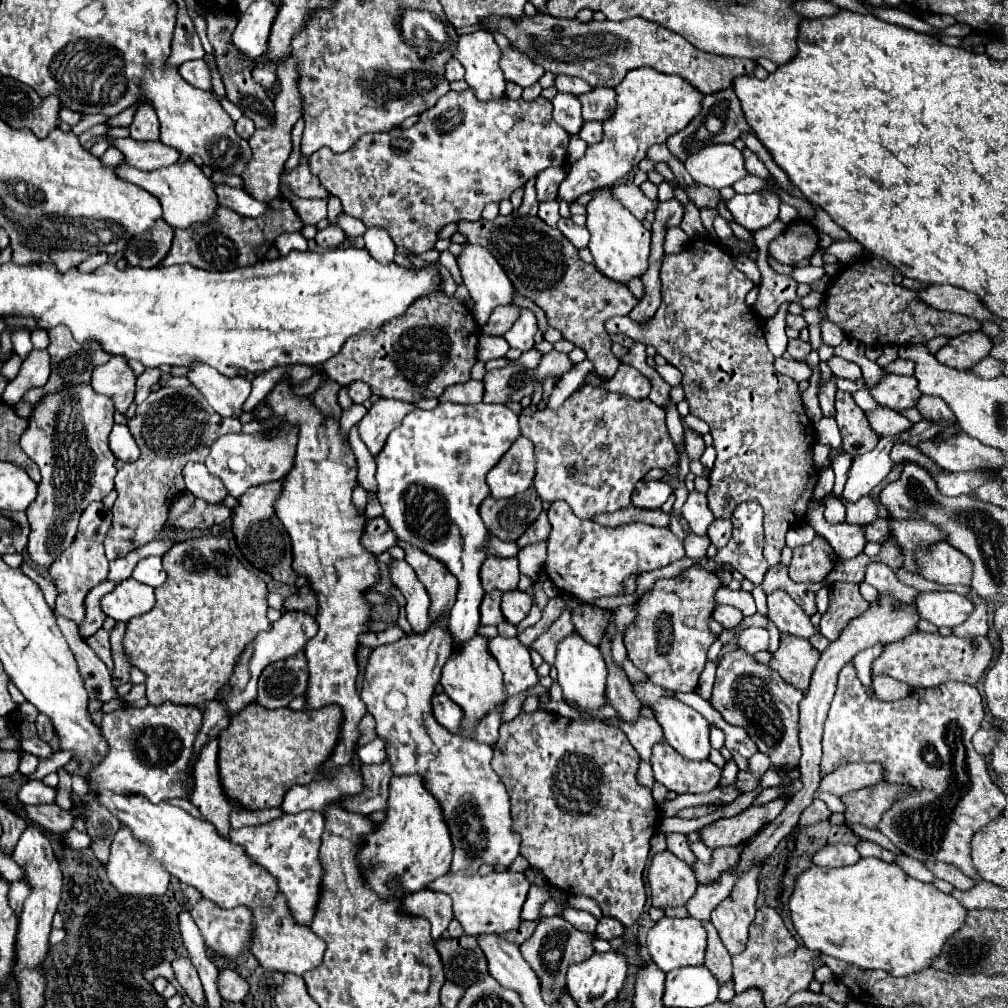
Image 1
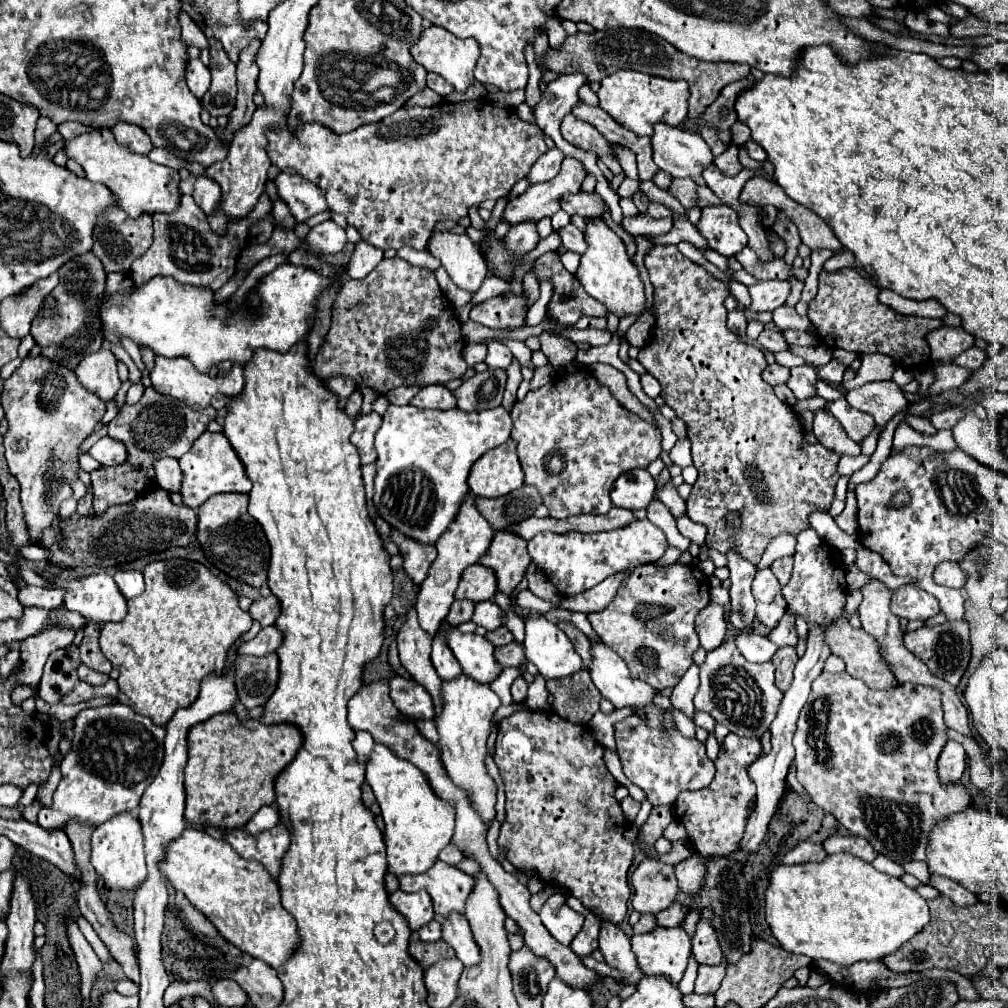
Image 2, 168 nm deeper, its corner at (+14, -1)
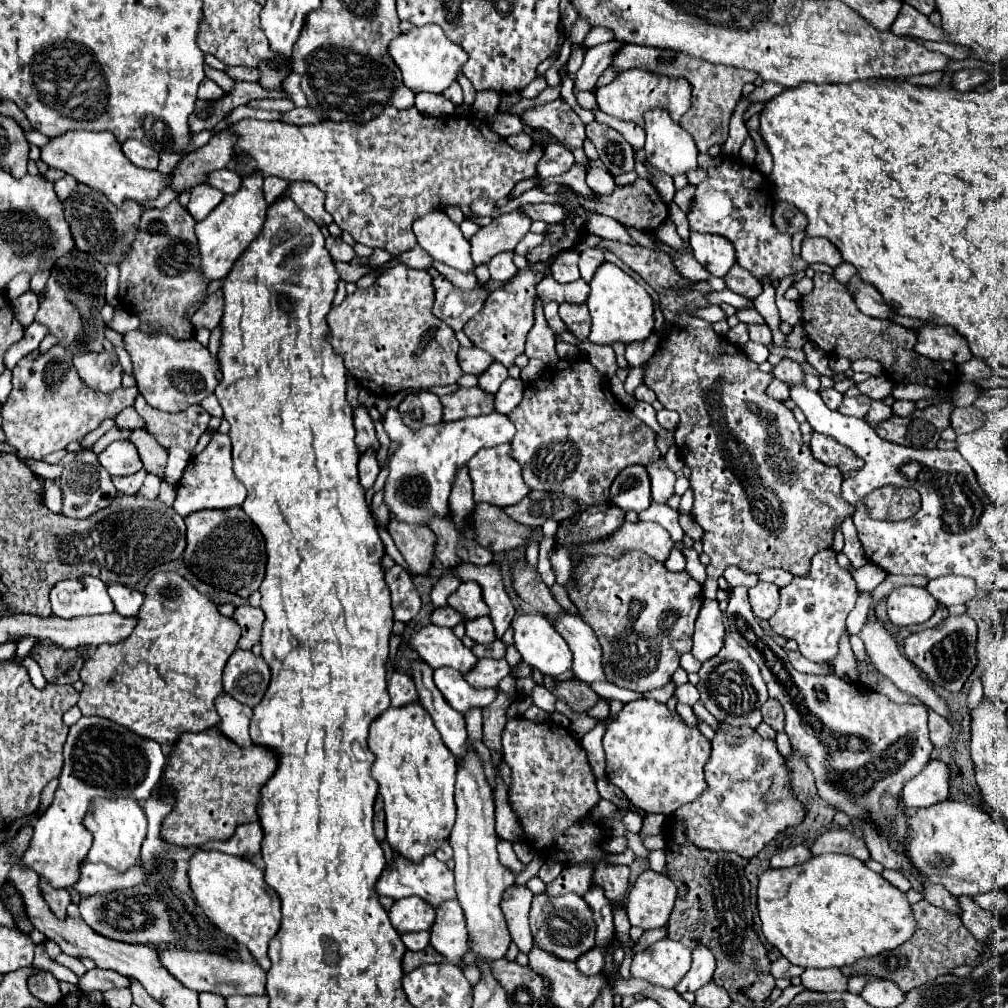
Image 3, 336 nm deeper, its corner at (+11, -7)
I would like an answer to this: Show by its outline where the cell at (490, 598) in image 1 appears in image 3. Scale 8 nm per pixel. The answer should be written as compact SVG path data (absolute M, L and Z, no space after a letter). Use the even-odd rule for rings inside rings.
M441 606L441 608L435 608L433 614L431 614L431 622L435 626L447 626L447 628L453 628L455 624L461 622L461 614L457 614L457 610L451 610L451 606Z

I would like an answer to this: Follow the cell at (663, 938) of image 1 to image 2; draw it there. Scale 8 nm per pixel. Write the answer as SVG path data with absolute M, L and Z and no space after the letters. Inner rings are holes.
M680 926L654 928L648 934L634 934L630 942L646 976L666 974L674 984L680 982L690 956L690 938Z

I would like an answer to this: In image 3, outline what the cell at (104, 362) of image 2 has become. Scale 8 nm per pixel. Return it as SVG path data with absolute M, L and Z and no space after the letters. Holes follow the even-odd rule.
M103 350L97 354L75 354L73 364L85 384L95 390L111 392L121 386L123 370L115 352Z

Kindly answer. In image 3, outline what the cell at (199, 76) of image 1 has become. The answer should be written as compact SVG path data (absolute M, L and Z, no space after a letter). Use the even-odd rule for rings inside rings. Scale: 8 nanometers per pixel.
M203 80L199 90L197 90L199 100L219 100L223 96L225 96L225 92L213 80Z

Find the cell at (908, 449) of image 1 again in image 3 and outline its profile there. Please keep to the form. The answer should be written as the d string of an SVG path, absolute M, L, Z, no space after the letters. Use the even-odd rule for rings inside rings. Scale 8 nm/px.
M863 394L857 396L857 398L843 396L843 402L837 408L837 412L845 414L845 416L855 416L855 418L865 418L867 410L869 410L869 398L863 396Z

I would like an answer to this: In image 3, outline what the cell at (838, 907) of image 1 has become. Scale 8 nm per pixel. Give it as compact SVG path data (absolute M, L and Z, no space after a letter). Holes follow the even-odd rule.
M821 854L791 868L765 870L757 884L757 910L767 942L773 944L791 964L801 968L841 968L859 958L893 950L915 932L913 912L905 894L891 886L881 874L869 870L861 860L843 854Z

